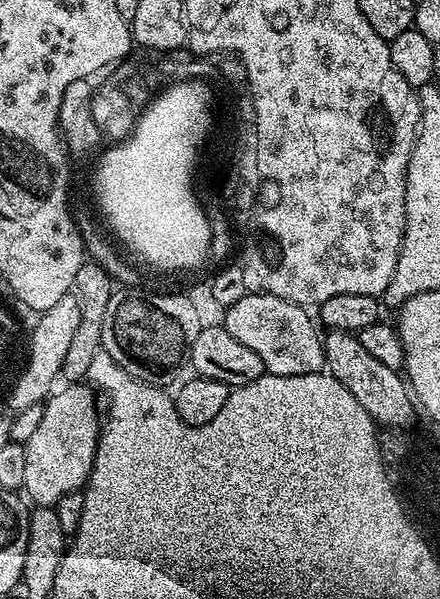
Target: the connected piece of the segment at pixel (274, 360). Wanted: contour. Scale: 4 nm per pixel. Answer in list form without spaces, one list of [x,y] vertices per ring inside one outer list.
[[[264,293],[245,294],[232,305],[225,316],[223,326],[232,337],[254,350],[261,358],[264,370],[274,376],[304,376],[319,374],[325,368],[324,344],[320,333],[317,333],[315,320],[310,319],[309,313],[303,306],[282,300]]]

